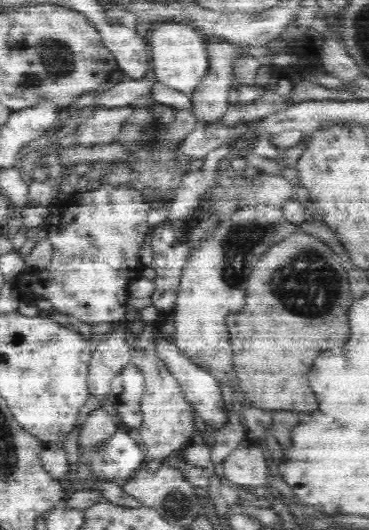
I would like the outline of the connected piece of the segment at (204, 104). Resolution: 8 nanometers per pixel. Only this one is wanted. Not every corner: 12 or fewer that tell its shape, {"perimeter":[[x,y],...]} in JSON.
{"perimeter":[[205,38],[209,71],[189,96],[199,122],[231,108],[233,62],[247,49]]}

